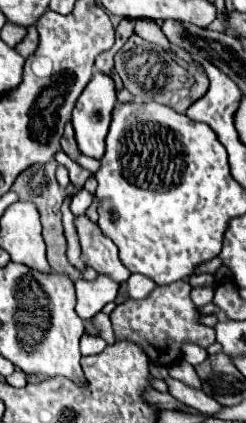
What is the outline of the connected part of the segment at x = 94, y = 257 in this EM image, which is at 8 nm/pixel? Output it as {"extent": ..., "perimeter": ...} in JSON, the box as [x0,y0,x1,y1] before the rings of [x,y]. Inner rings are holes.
{"extent":[75,214,129,282],"perimeter":[[[83,214],[75,218],[75,228],[81,244],[81,256],[87,260],[87,264],[115,282],[125,282],[129,278],[129,270],[121,264],[117,246],[101,232],[97,222],[91,222]]]}

